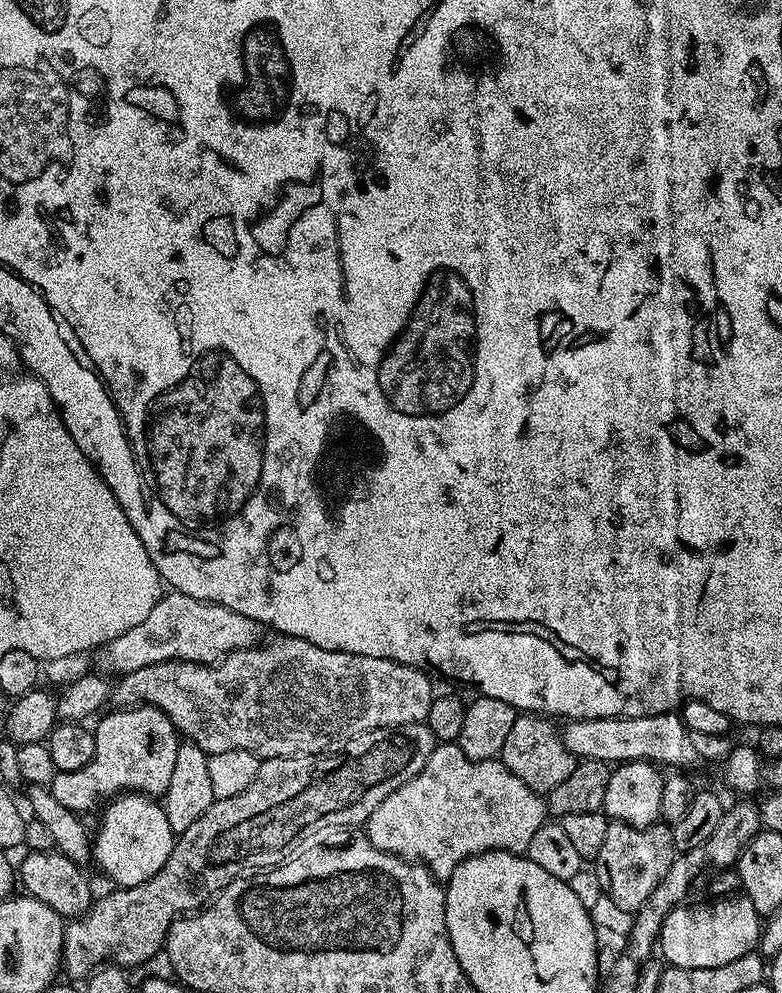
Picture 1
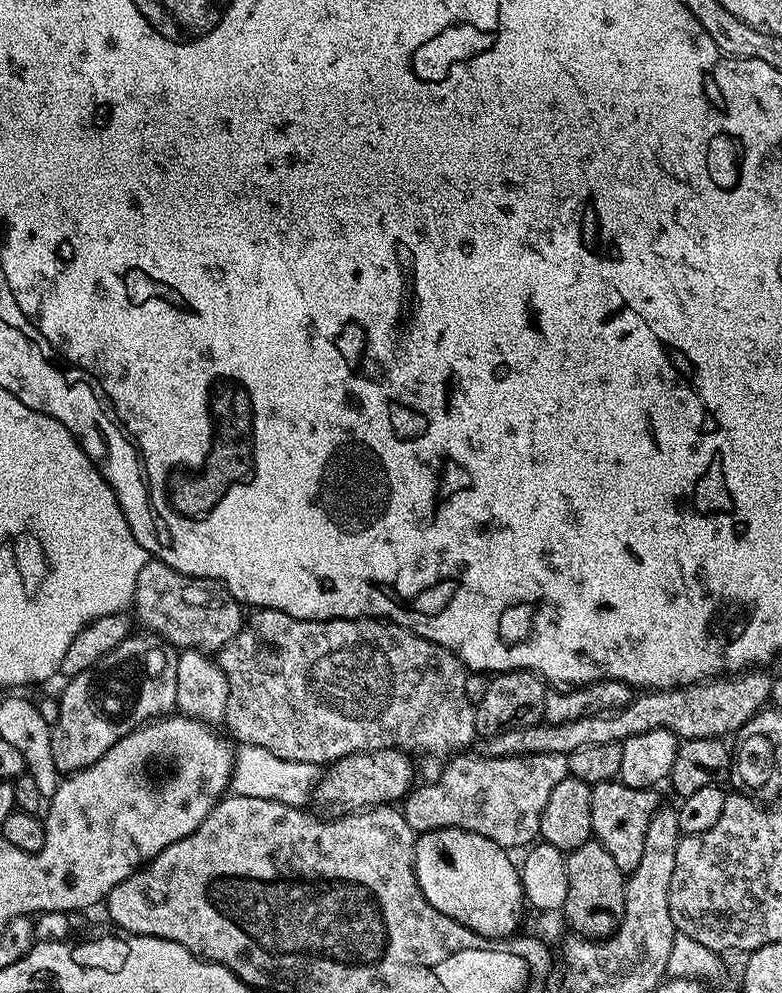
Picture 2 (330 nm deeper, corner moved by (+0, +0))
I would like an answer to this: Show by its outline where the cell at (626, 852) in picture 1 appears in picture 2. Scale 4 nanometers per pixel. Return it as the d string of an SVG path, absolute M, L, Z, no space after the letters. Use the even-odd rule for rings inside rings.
M619 779L607 780L592 785L590 794L590 814L592 815L592 835L598 843L606 846L618 862L618 870L630 874L642 862L642 849L646 847L646 830L650 830L652 816L661 807L662 800L651 788L631 788Z

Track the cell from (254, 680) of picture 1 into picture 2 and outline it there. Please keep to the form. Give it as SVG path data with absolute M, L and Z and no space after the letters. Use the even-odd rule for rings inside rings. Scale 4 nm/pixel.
M261 608L247 617L246 623L239 634L224 645L218 652L220 669L226 674L228 697L224 711L223 727L232 731L231 739L241 745L253 744L270 750L278 758L286 758L294 762L306 762L317 766L331 765L344 756L353 756L355 752L380 752L383 748L395 748L405 753L425 752L425 758L418 768L424 771L425 781L436 780L440 776L442 761L459 753L472 739L477 739L476 710L466 698L466 678L468 672L460 657L449 648L438 646L402 626L385 622L379 618L361 618L359 620L299 620L285 612L273 608Z

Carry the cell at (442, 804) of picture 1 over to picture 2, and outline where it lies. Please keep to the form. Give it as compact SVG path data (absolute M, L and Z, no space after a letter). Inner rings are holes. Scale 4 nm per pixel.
M468 754L453 755L441 767L438 779L421 783L421 788L413 787L407 793L402 811L412 831L419 834L439 828L461 828L482 834L482 838L490 838L490 842L505 850L531 845L539 837L542 810L546 810L550 793L570 775L567 756L464 755Z

